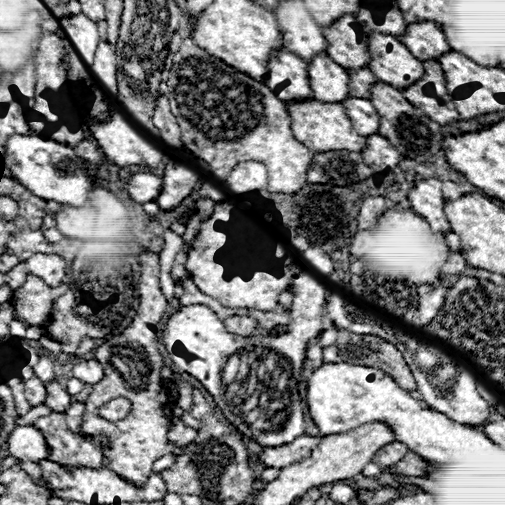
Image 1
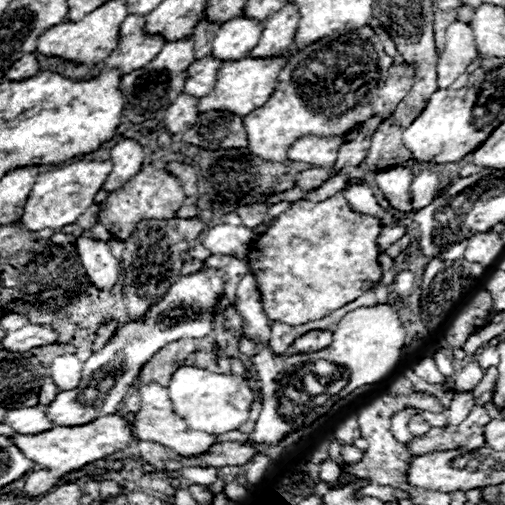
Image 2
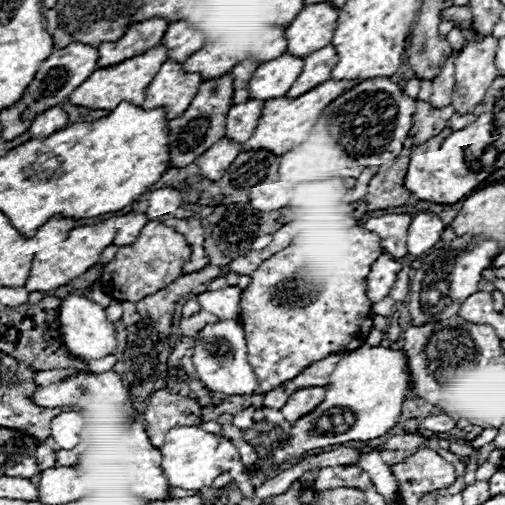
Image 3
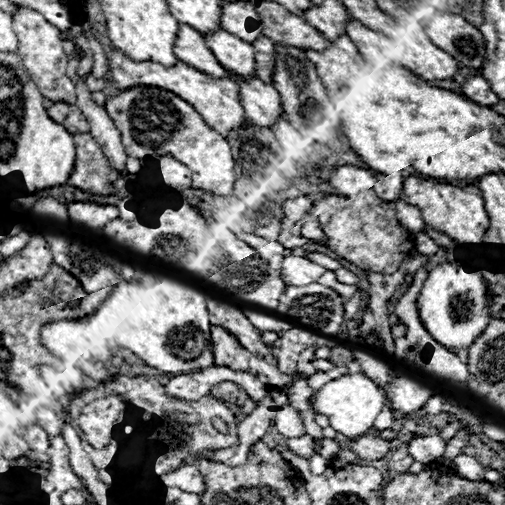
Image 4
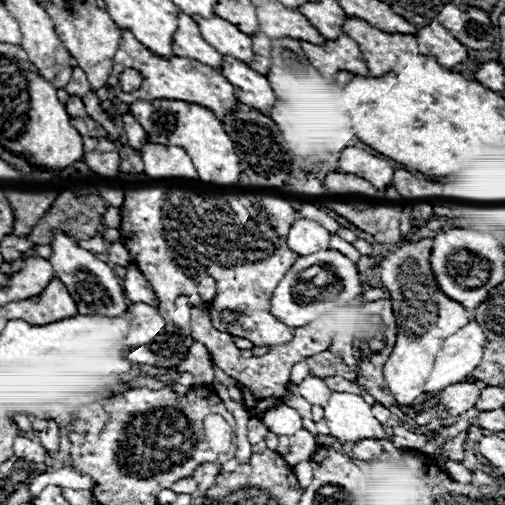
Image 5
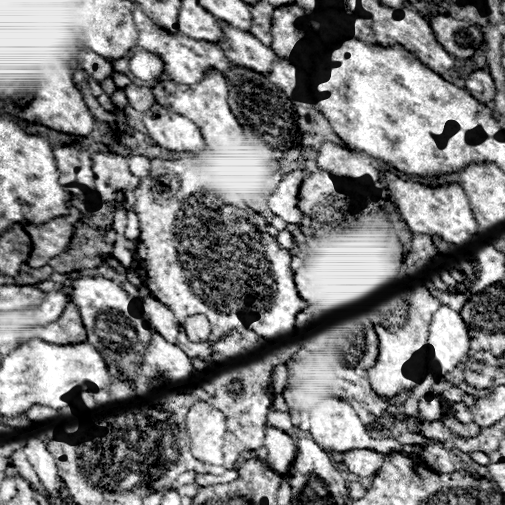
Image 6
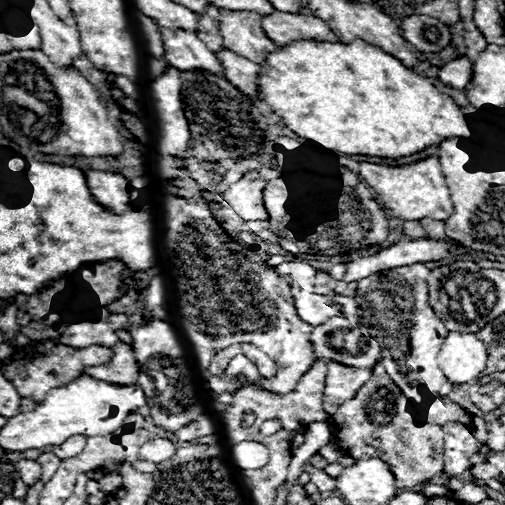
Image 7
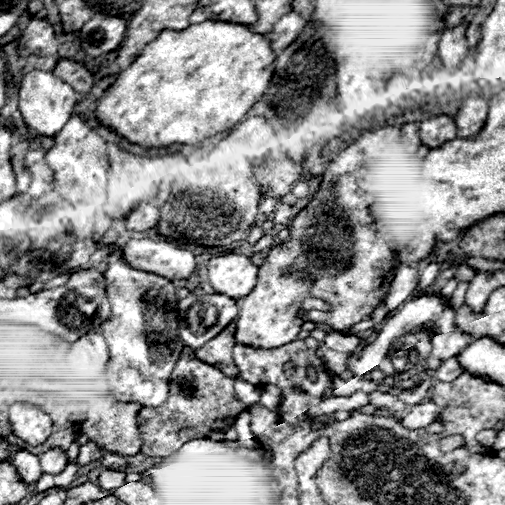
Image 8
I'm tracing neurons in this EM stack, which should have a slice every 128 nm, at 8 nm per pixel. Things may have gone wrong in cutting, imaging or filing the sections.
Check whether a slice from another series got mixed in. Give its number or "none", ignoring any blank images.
none

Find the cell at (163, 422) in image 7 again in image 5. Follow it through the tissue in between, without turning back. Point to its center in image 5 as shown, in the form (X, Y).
(97, 291)

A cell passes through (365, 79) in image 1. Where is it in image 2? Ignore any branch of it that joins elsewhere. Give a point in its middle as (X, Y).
(202, 36)

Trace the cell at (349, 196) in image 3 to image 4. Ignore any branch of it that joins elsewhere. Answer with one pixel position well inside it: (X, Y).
(102, 127)

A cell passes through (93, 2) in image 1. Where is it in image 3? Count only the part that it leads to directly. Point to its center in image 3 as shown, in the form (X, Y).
(485, 8)

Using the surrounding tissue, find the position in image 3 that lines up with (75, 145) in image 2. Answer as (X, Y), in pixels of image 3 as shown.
(101, 203)

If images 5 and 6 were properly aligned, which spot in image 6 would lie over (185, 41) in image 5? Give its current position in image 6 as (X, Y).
(199, 27)

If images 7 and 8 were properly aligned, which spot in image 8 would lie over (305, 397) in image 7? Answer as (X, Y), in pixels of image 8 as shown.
(257, 363)

